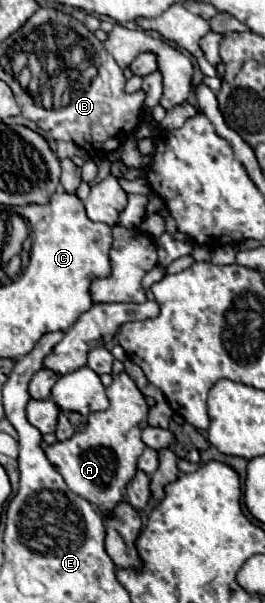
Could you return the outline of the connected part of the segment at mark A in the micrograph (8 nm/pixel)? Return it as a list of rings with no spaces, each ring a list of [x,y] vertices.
[[[127,372],[113,374],[113,382],[107,388],[107,398],[111,406],[105,412],[89,414],[87,424],[77,430],[69,440],[55,444],[41,442],[43,452],[63,476],[65,484],[75,494],[95,504],[101,516],[105,516],[109,508],[117,504],[117,500],[125,498],[125,484],[133,478],[133,472],[137,470],[137,460],[145,448],[141,440],[141,430],[147,426],[149,412],[145,396],[139,392]]]

